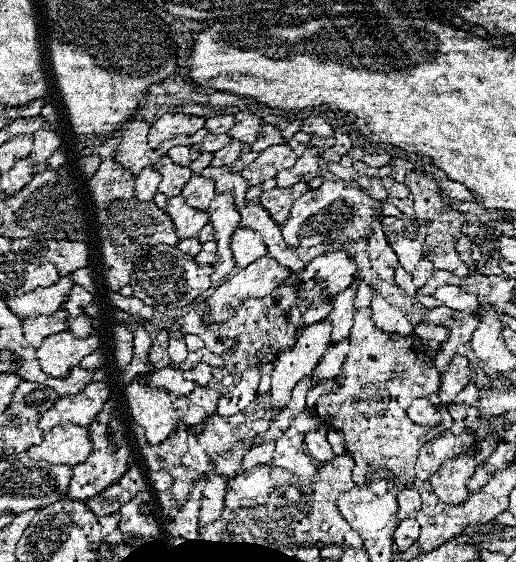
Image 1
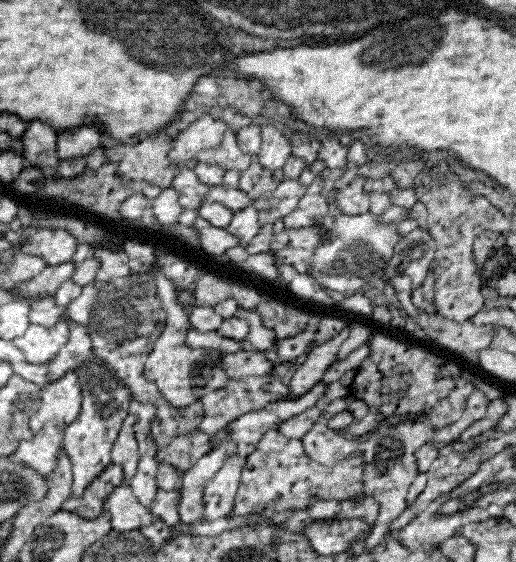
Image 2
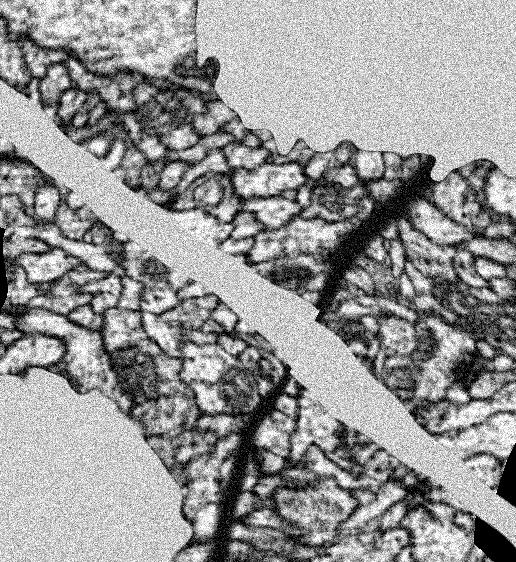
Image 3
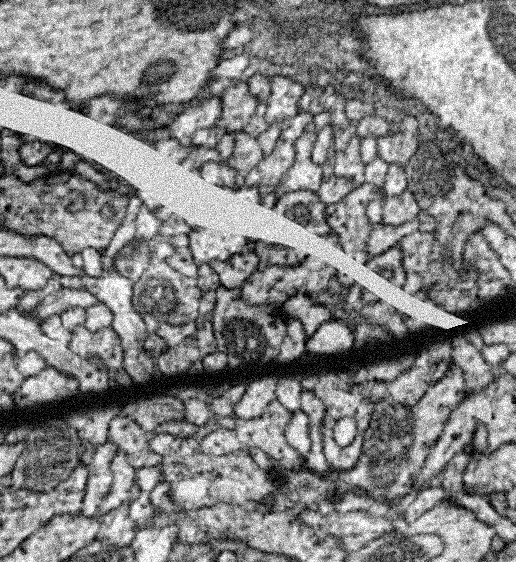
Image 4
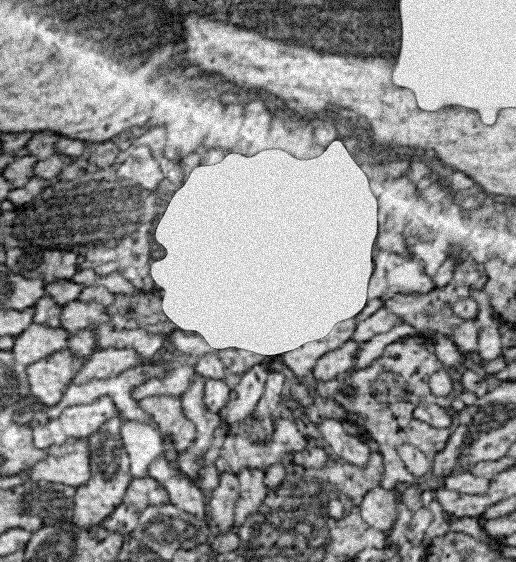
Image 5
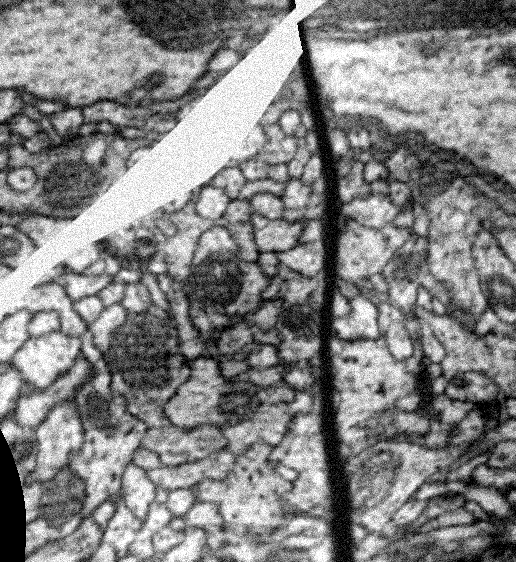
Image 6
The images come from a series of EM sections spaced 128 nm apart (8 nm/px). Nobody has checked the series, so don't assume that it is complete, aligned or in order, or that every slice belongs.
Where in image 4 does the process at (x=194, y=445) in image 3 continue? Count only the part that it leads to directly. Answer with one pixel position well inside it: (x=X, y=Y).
(x=134, y=441)

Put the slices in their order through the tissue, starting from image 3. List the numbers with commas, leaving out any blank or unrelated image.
3, 4, 6, 2, 1, 5

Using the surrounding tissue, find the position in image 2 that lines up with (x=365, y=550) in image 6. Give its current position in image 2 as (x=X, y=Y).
(x=384, y=513)

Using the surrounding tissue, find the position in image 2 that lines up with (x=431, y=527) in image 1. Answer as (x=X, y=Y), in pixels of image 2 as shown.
(x=442, y=484)

